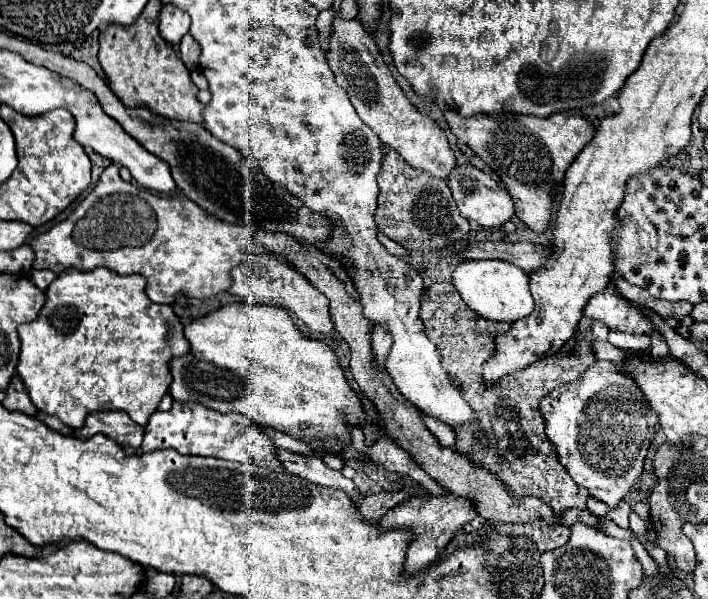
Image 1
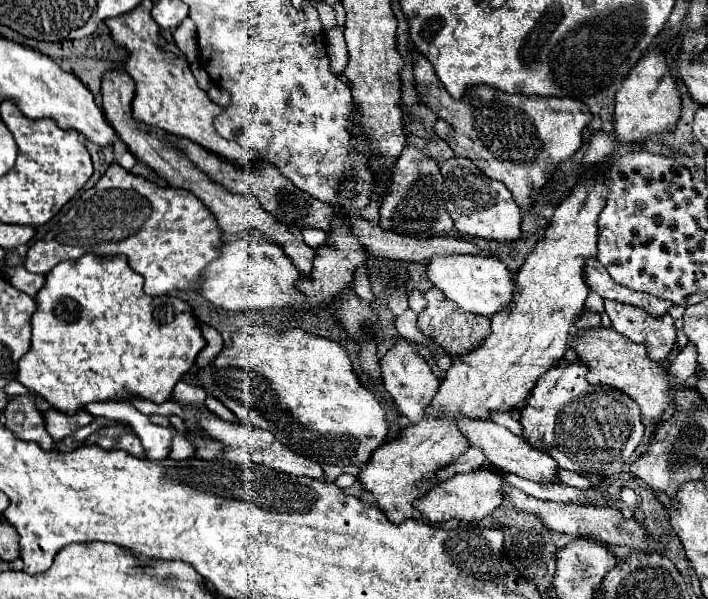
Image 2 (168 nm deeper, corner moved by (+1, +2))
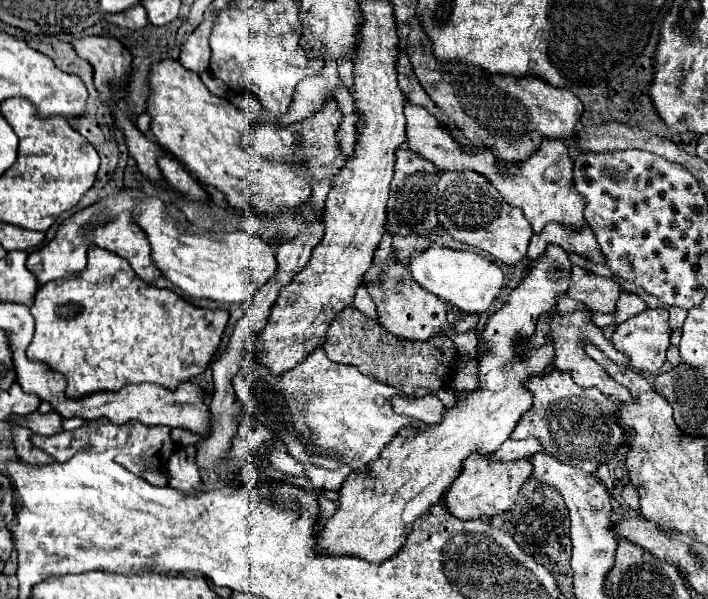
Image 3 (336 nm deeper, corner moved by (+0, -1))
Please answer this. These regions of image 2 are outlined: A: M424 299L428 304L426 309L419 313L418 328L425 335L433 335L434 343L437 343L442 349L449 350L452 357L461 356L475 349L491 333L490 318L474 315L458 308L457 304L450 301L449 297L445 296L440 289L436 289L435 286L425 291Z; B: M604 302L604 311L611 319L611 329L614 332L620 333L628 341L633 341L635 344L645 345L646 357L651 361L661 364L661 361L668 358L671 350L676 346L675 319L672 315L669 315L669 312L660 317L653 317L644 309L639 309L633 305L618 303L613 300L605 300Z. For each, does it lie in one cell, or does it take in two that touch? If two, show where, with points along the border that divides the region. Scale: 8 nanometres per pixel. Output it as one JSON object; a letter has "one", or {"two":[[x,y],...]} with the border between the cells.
{"A":"one","B":"one"}

